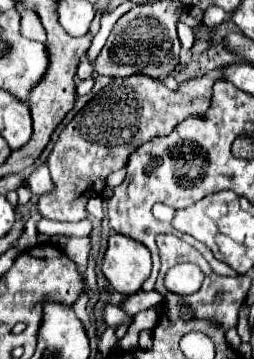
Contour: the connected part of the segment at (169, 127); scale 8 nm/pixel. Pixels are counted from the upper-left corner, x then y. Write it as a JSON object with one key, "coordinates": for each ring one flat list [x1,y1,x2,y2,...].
{"coordinates":[[212,70,206,76,182,84,178,92,172,92,158,80,146,76,110,80,110,84,60,132,60,138,48,156,54,190,38,198,40,214,60,222,80,222,88,218,86,202,102,196,108,174,126,166,128,156,142,144,158,136,168,136,186,116,204,114,212,100,212,86,218,80,226,80,222,70]]}

